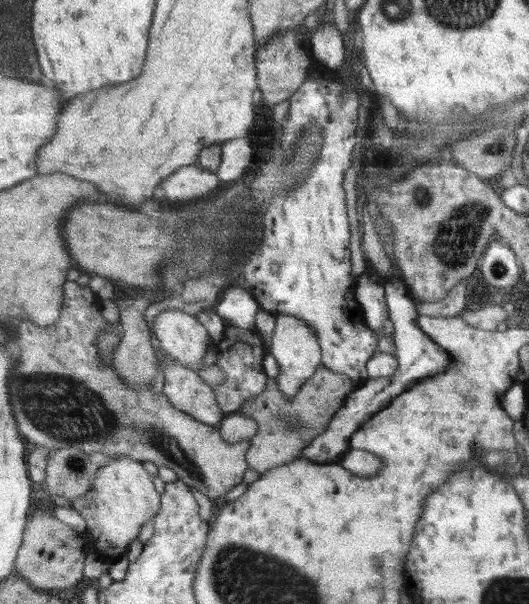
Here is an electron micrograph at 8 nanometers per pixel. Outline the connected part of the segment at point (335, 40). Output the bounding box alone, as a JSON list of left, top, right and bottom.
[311,22,346,69]

